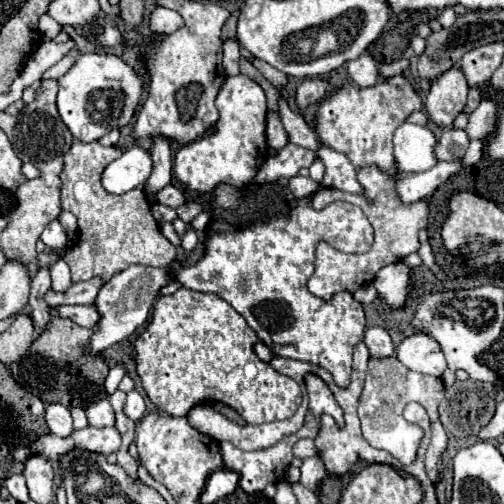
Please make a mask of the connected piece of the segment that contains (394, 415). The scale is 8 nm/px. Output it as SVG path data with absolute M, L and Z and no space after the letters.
M394 356L380 358L380 360L370 358L368 372L366 372L366 386L360 396L360 406L358 406L358 416L362 422L362 436L368 440L370 446L390 452L402 464L410 464L416 458L416 450L422 440L422 430L417 425L408 424L406 420L402 420L402 408L408 402L422 404L430 416L430 426L432 426L432 436L434 436L434 440L430 440L430 446L426 450L424 466L426 466L428 478L432 482L436 482L438 470L440 470L438 460L440 460L442 452L446 450L446 440L448 440L446 430L442 428L442 422L438 418L438 406L442 400L444 400L444 384L440 378L410 372Z

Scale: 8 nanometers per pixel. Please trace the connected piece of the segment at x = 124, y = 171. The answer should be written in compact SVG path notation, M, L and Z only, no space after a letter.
M132 146L102 172L102 186L108 194L120 196L132 188L142 188L152 172L152 156L140 146Z

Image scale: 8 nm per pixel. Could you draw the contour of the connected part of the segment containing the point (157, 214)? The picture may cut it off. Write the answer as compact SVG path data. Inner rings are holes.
M154 204L152 214L158 222L172 222L176 218L176 210L168 208L168 206L162 206L162 204Z

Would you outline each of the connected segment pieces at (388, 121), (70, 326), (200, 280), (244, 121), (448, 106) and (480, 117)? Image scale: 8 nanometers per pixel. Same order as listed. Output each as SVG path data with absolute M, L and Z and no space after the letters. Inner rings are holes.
M402 74L390 80L378 78L378 84L372 88L344 84L320 102L314 116L314 130L322 146L346 154L356 168L376 164L382 172L392 172L396 168L392 156L394 130L416 110L422 110L422 100Z
M52 318L50 324L46 326L46 330L42 332L40 338L34 340L34 344L30 346L30 350L20 358L18 362L18 372L16 372L16 382L32 392L34 396L38 396L40 400L44 400L44 404L64 404L66 408L88 408L88 404L98 402L102 398L106 398L106 390L104 390L104 380L108 376L108 364L104 360L102 354L88 354L86 348L90 344L90 336L92 330L90 328L82 328L78 324L74 324L72 320L64 320L64 318Z
M300 198L298 206L292 210L292 216L278 216L270 222L256 222L240 232L226 236L211 236L205 245L204 256L198 260L198 264L186 268L180 262L172 262L172 274L186 288L210 292L226 300L238 314L244 316L248 326L276 356L306 360L316 366L322 366L332 374L336 386L346 388L350 384L354 346L360 344L364 338L364 310L362 304L356 302L350 292L338 292L336 296L332 296L332 300L320 300L318 296L308 292L306 282L314 272L314 250L322 240L342 252L368 252L368 248L372 248L374 234L368 218L354 204L332 202L322 210L312 210L310 198Z
M230 76L222 84L216 108L220 110L220 120L212 134L198 138L178 150L174 160L176 178L190 190L211 194L218 184L230 184L234 188L244 188L264 164L268 156L266 146L266 96L264 90L248 76Z
M450 68L430 86L424 102L428 118L436 126L452 126L454 118L464 110L468 94L468 84L460 68Z
M482 100L482 104L470 114L468 118L468 138L470 140L484 140L494 132L496 126L496 114L498 114L498 106L492 100Z

